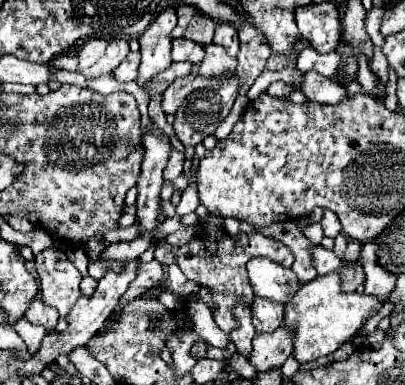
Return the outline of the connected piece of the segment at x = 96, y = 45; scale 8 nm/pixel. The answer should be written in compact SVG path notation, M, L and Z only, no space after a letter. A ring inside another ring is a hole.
M89 39L79 51L79 71L85 77L99 77L113 73L113 69L127 57L129 45L125 39Z

